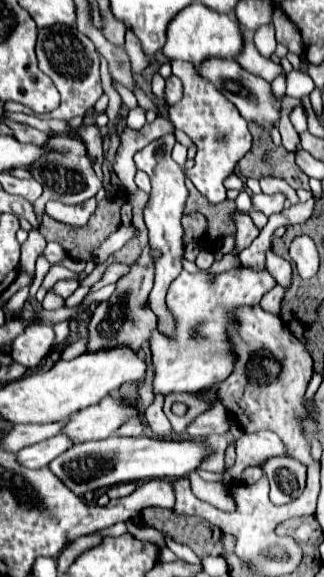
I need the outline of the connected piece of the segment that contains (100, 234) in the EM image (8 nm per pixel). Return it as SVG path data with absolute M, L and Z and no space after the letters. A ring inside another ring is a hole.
M119 192L119 198L113 198L109 202L107 210L105 210L105 202L99 202L99 208L95 210L93 218L89 218L87 226L81 226L81 228L65 226L45 214L41 224L41 234L45 236L47 242L61 244L63 250L69 254L69 258L83 260L87 252L97 248L109 236L109 232L117 230L117 226L121 224L123 204L125 204L123 192Z

